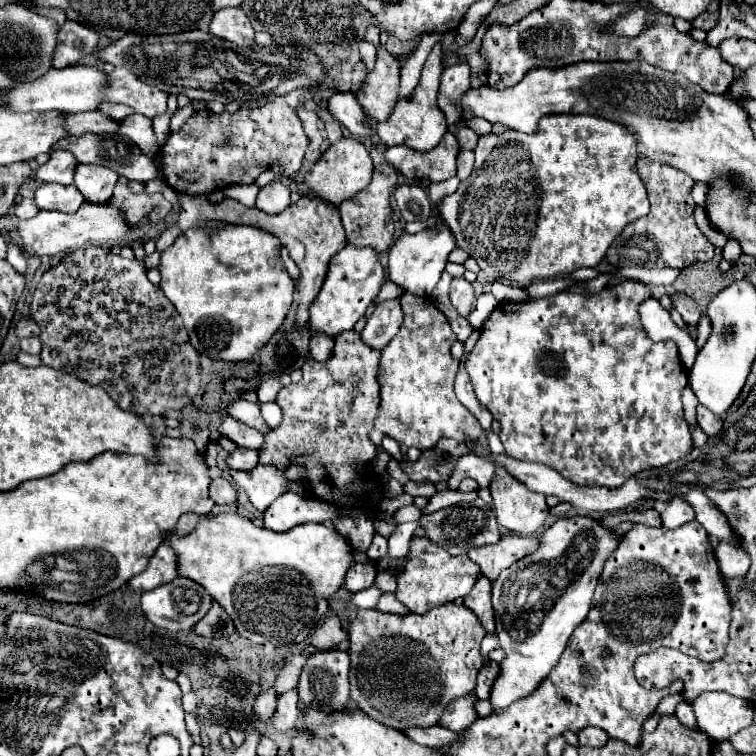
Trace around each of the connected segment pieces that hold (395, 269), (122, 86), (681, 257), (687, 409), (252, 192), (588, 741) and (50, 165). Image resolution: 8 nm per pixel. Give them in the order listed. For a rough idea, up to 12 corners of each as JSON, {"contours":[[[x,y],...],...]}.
{"contours":[[[444,223],[404,233],[388,279],[428,297],[456,241]],[[126,67],[110,73],[106,99],[150,119],[166,111],[166,95]],[[638,157],[650,215],[630,223],[614,267],[684,269],[714,245],[694,221],[694,179]],[[684,389],[684,417],[688,425],[696,427],[696,407],[698,399],[690,391]],[[230,185],[226,197],[254,207],[258,185]],[[586,727],[578,733],[580,745],[604,747],[604,729]],[[56,149],[36,169],[42,183],[72,185],[76,157]]]}

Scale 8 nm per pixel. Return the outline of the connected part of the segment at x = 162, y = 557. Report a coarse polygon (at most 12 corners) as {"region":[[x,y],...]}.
{"region":[[162,541],[132,589],[148,591],[178,577],[176,555]]}

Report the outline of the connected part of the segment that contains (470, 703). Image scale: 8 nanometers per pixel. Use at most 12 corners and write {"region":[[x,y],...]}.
{"region":[[472,693],[448,703],[440,725],[464,731],[476,721]]}

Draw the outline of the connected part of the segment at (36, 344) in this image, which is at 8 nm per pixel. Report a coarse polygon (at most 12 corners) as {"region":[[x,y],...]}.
{"region":[[38,337],[22,339],[22,351],[40,355],[42,343]]}

